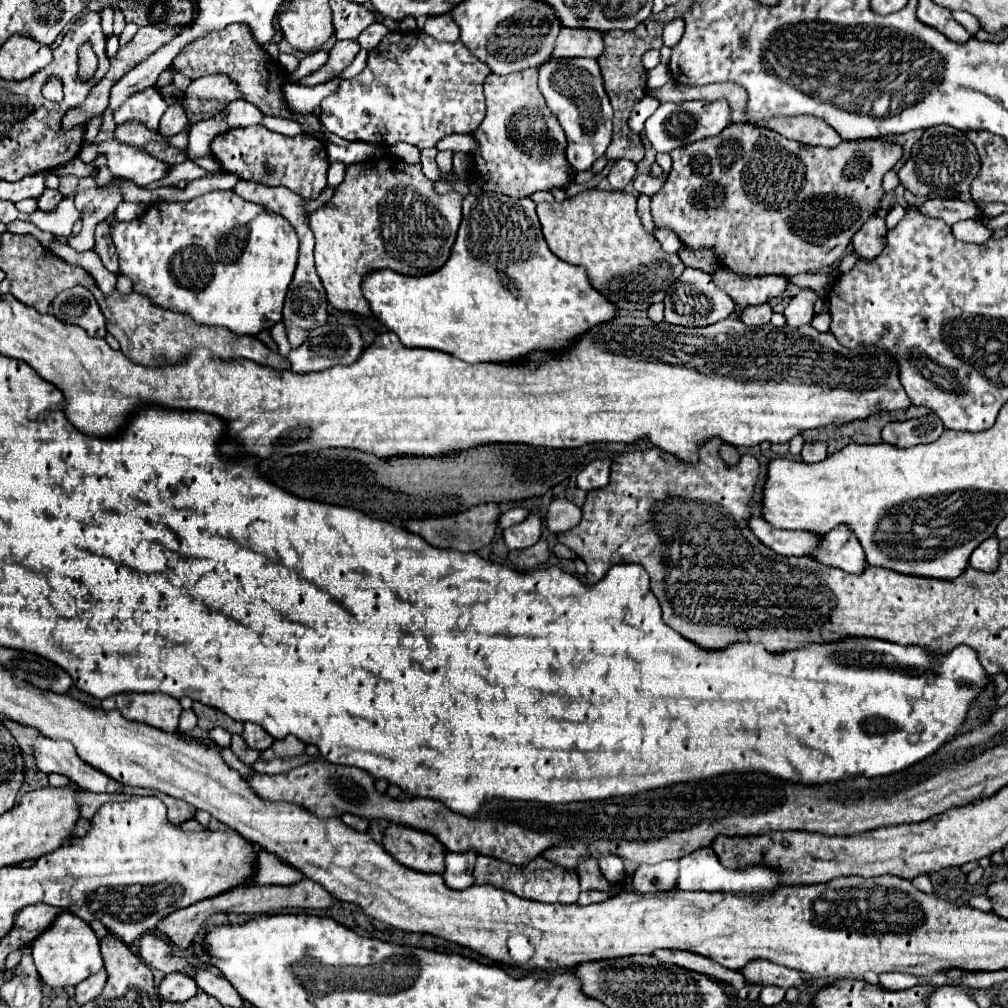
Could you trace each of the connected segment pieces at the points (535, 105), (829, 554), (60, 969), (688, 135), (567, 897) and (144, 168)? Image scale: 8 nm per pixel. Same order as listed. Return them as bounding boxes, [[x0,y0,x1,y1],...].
[[472,69,570,197],[812,525,866,573],[32,911,104,989],[646,101,730,153],[474,857,580,903],[79,139,168,187]]

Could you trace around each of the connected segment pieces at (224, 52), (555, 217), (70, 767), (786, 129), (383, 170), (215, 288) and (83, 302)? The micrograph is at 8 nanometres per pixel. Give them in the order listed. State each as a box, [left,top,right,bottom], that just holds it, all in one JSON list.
[[173,23,318,137],[536,189,686,311],[32,735,122,793],[762,115,842,147],[310,159,464,315],[112,191,300,335],[54,287,106,337]]

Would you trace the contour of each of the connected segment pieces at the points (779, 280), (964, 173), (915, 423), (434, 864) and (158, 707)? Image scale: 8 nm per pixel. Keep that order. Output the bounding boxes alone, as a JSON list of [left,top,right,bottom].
[[714,267,788,305],[898,125,980,199],[882,415,944,447],[384,825,446,873],[101,693,182,733]]

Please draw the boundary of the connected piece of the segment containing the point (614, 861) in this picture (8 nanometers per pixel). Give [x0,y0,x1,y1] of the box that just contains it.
[600,857,624,883]

